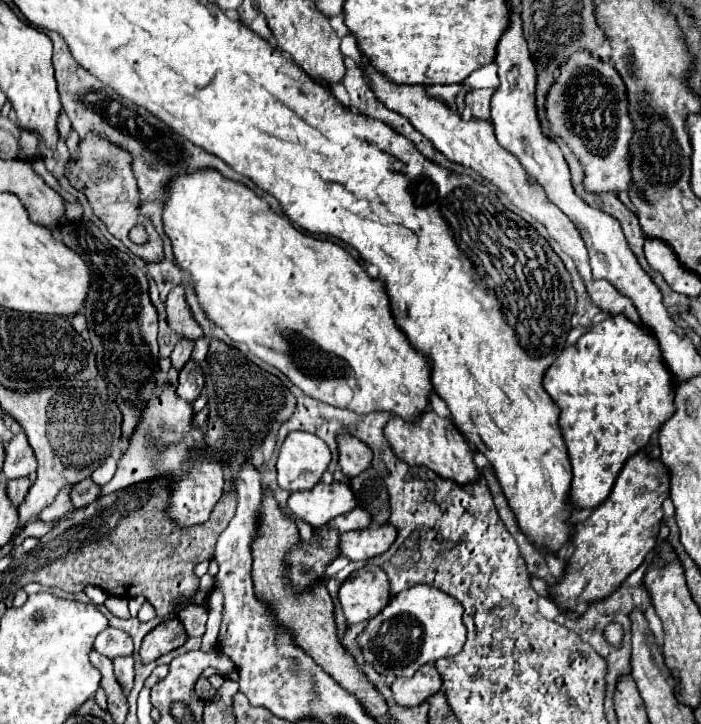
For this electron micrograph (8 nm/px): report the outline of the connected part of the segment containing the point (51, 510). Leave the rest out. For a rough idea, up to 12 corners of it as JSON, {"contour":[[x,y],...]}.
{"contour":[[72,484],[58,492],[54,502],[38,514],[38,520],[52,524],[74,508]]}

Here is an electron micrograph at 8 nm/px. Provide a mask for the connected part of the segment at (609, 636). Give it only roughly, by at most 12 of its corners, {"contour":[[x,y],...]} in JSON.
{"contour":[[612,622],[604,628],[610,646],[622,644],[622,626]]}

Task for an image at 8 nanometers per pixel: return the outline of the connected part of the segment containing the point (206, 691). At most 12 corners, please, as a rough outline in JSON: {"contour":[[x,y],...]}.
{"contour":[[200,677],[194,687],[203,701],[211,700],[217,690],[207,678]]}

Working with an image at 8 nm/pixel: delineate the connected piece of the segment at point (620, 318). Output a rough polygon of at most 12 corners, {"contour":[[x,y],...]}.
{"contour":[[604,318],[546,370],[572,510],[676,412],[648,328]]}

